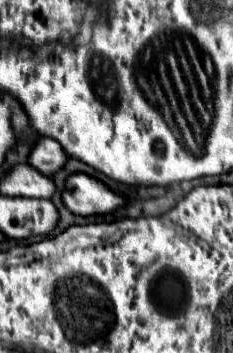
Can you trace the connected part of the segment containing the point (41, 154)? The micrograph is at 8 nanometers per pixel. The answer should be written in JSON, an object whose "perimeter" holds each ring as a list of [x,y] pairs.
{"perimeter":[[[39,138],[27,158],[27,164],[33,166],[37,172],[43,172],[45,176],[51,176],[61,170],[65,162],[67,154],[63,152],[61,144],[57,144],[53,138]]]}

